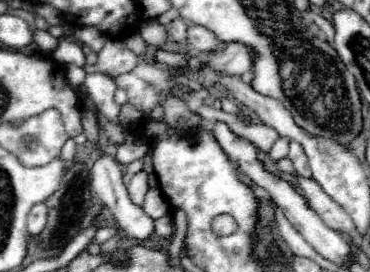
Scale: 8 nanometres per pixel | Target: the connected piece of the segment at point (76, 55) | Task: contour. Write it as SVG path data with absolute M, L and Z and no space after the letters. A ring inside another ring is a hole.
M60 39L60 45L58 45L58 49L52 53L52 57L54 57L54 61L58 61L58 63L76 63L76 65L80 65L80 67L86 65L86 59L84 59L84 53L82 53L80 45L70 43L70 41L66 41L66 39Z

